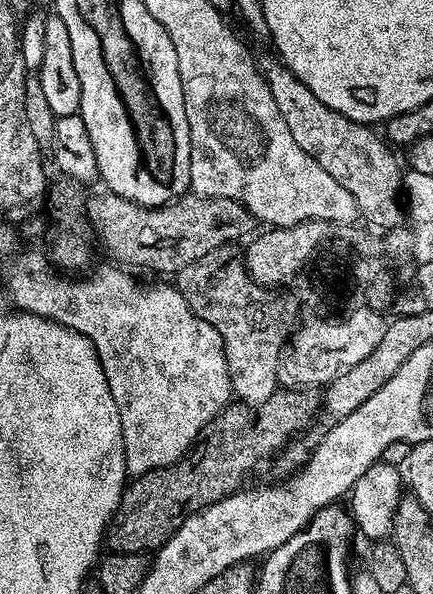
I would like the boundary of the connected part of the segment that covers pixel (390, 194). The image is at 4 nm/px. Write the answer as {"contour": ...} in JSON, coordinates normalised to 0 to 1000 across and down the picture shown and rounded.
{"contour":[[[630,91],[598,94],[596,111],[624,143],[633,177],[642,177],[661,217],[670,217],[691,247],[818,332],[831,369],[843,377],[880,382],[875,387],[887,392],[921,384],[938,369],[928,347],[928,274],[915,269],[915,258],[898,242],[871,222],[868,229],[852,209],[808,204],[808,197],[790,197],[790,190],[744,177],[744,170],[734,170],[734,163],[725,163],[725,157],[716,157],[716,150],[707,150],[707,143],[697,143],[697,136],[688,136],[688,130],[679,130]]]}

